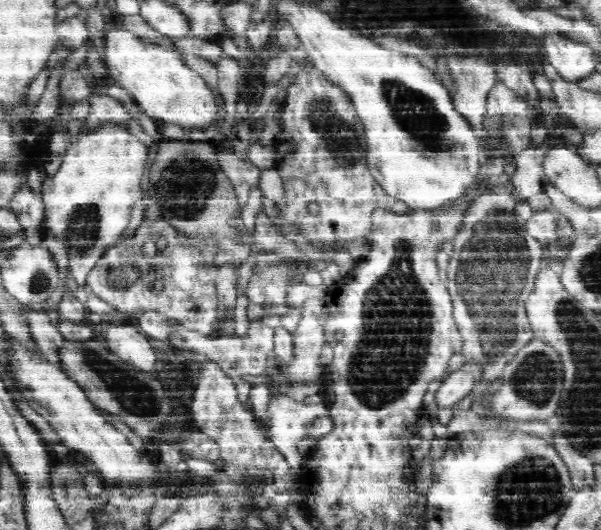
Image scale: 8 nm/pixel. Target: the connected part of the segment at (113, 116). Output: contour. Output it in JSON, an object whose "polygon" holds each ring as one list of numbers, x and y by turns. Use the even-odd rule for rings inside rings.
{"polygon":[[92,94,89,102,89,113,73,126,77,134,94,130,98,125,128,125,130,120,133,121,124,104,110,96]]}

